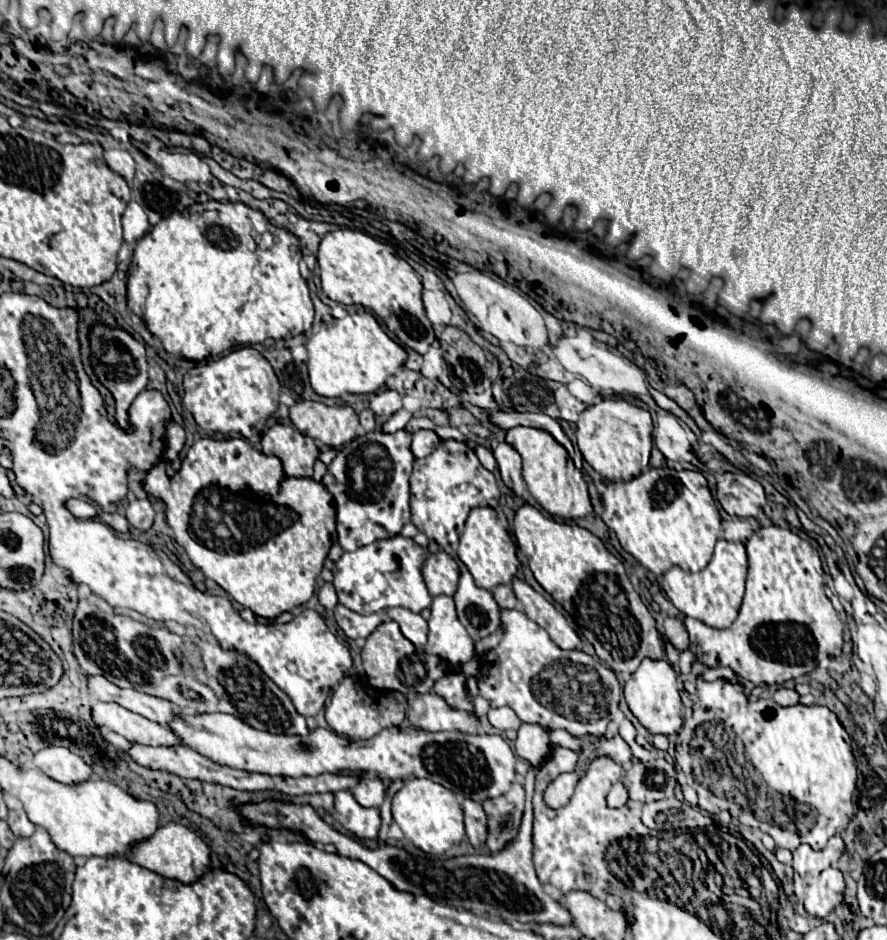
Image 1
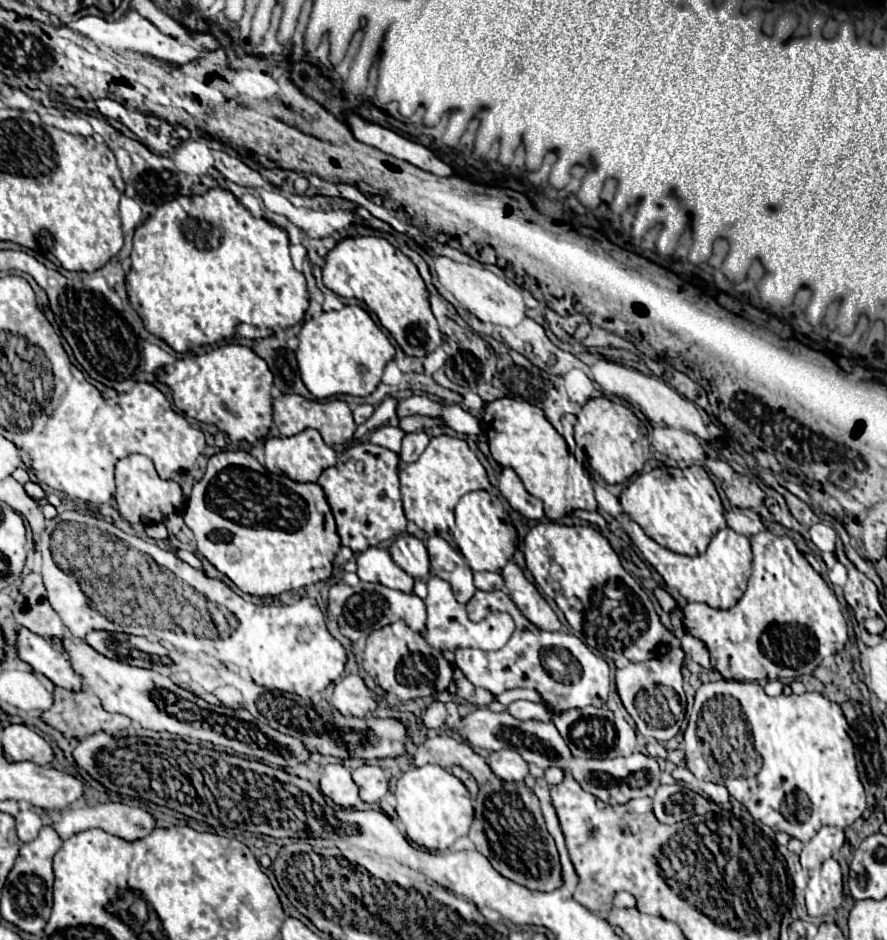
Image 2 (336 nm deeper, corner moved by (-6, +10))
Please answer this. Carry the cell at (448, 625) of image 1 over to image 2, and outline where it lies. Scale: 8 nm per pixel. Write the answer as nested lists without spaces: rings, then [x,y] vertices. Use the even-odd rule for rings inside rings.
[[[430,576],[426,580],[426,586],[428,586],[428,596],[424,600],[426,610],[428,610],[426,642],[432,648],[456,650],[458,646],[470,646],[470,648],[481,650],[498,650],[510,640],[510,634],[514,632],[514,620],[508,614],[504,614],[504,612],[491,613],[479,624],[474,624],[468,620],[466,608],[456,602],[456,598],[450,590],[450,584],[446,580],[442,580],[438,576]]]

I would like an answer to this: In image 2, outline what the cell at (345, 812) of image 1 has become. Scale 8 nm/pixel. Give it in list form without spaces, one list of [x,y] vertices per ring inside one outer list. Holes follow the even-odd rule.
[[[326,764],[322,778],[320,778],[320,790],[324,796],[332,798],[342,808],[356,808],[362,804],[358,798],[358,786],[352,782],[350,770],[342,764]]]

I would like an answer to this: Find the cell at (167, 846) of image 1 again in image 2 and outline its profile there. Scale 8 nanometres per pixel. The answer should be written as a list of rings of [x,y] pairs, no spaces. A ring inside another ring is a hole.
[[[108,802],[108,804],[98,804],[98,806],[84,806],[84,808],[66,808],[62,810],[60,814],[60,820],[52,824],[52,828],[58,832],[58,836],[62,840],[68,840],[72,834],[76,832],[82,832],[82,830],[90,830],[90,828],[100,828],[108,834],[114,834],[118,838],[124,838],[128,842],[136,840],[136,838],[142,838],[146,834],[150,834],[156,826],[154,826],[154,818],[142,810],[142,808],[130,808],[122,802],[114,804],[114,802]]]

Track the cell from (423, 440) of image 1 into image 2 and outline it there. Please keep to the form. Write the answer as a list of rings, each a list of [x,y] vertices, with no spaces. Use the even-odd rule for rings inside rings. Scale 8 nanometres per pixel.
[[[412,432],[412,434],[406,434],[402,438],[402,450],[400,450],[400,460],[410,464],[410,462],[416,462],[418,456],[424,452],[424,448],[428,446],[428,436],[426,432]]]

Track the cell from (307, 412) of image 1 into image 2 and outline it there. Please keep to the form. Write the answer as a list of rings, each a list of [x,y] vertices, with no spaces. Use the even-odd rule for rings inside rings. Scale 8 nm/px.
[[[284,394],[272,402],[272,410],[274,410],[274,424],[282,436],[294,436],[306,428],[314,428],[322,434],[328,446],[340,446],[352,440],[354,430],[356,430],[352,412],[344,400],[318,402],[318,400],[308,400],[304,396],[298,396],[298,394]]]

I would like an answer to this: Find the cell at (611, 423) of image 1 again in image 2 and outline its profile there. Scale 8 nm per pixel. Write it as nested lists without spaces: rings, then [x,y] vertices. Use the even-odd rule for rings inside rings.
[[[604,396],[592,398],[582,406],[578,422],[574,424],[574,440],[584,448],[590,468],[598,472],[606,484],[628,482],[636,472],[642,470],[650,457],[646,426],[636,418],[630,408],[614,404]]]

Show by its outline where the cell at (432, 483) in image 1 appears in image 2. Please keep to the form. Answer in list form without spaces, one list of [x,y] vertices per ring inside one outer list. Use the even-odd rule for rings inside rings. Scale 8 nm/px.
[[[446,434],[430,438],[430,444],[422,452],[422,456],[412,464],[404,464],[400,472],[404,514],[428,534],[448,534],[454,528],[454,506],[458,504],[460,496],[490,488],[492,486],[488,482],[486,470],[476,454],[468,448],[468,444]]]

